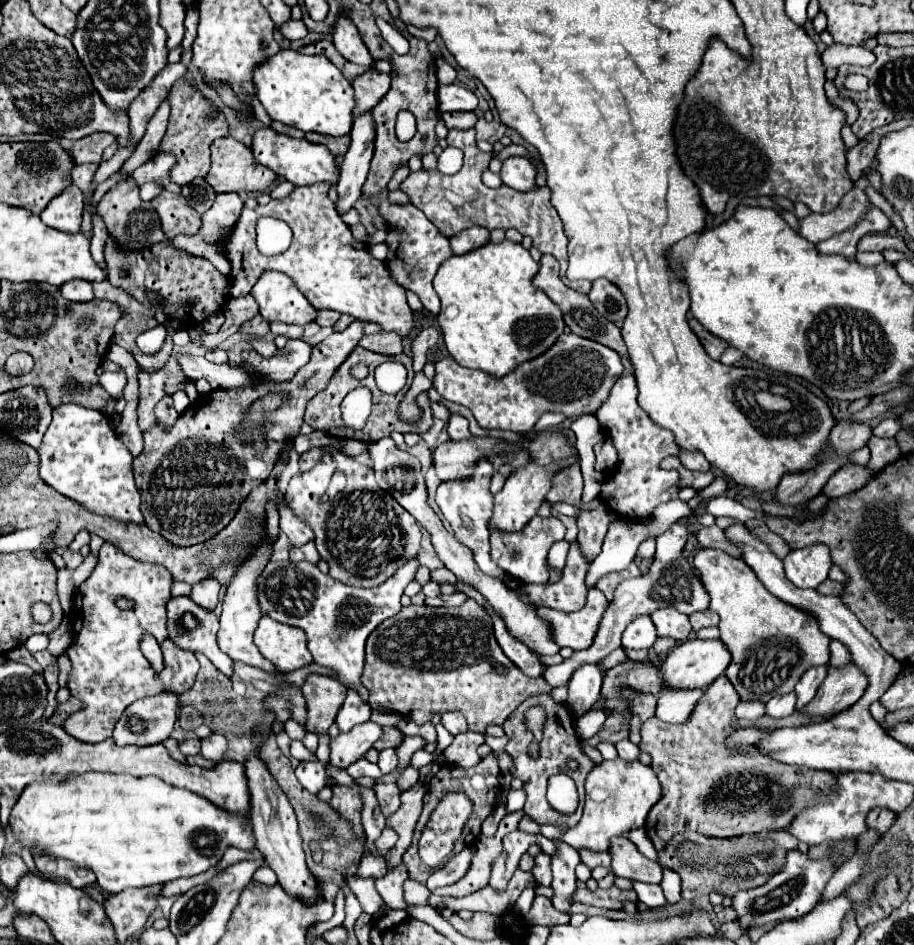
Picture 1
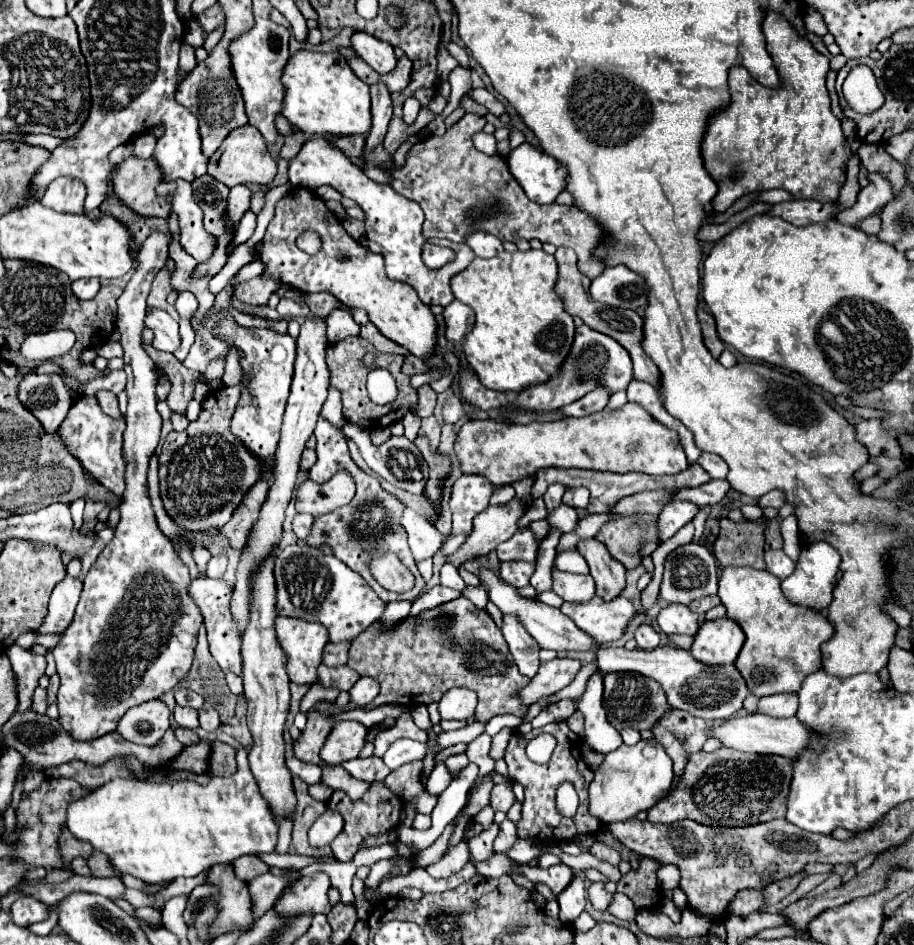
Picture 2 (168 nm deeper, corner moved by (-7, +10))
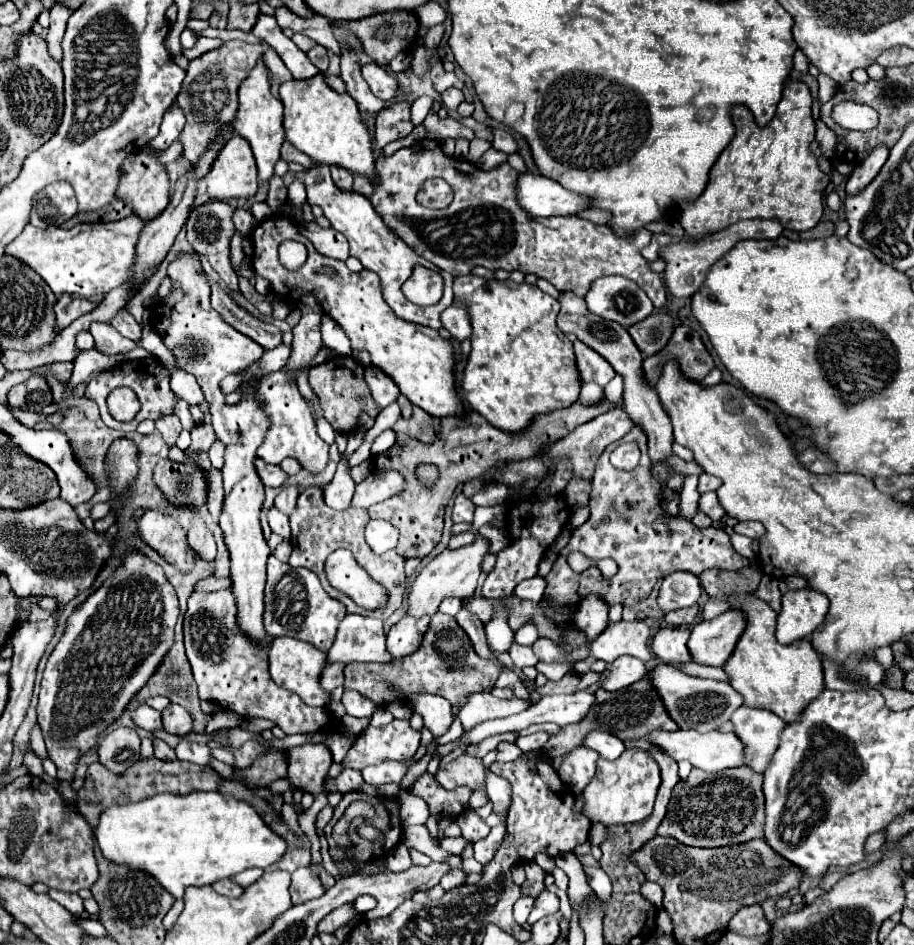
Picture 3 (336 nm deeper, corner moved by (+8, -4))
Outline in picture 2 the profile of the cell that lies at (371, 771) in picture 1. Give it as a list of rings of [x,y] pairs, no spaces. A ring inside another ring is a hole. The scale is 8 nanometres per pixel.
[[[370,756],[370,758],[352,758],[342,762],[342,768],[350,774],[356,776],[358,780],[374,782],[374,780],[384,780],[392,770],[382,762],[382,758]]]

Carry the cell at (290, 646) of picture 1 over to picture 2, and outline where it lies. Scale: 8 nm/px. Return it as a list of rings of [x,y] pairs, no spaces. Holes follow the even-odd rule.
[[[278,616],[276,634],[282,650],[288,654],[286,670],[290,682],[306,686],[316,684],[316,668],[322,664],[322,650],[328,642],[328,630],[318,622]]]

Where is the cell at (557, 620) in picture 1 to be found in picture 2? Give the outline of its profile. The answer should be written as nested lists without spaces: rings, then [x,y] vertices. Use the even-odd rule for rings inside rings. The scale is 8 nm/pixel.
[[[598,596],[582,604],[566,602],[562,612],[574,620],[578,628],[588,632],[598,644],[620,640],[636,616],[636,608],[624,596],[618,596],[612,602],[604,602]]]

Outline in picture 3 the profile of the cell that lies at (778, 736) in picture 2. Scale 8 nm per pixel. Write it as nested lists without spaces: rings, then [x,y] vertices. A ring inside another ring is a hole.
[[[653,730],[647,740],[653,746],[659,746],[661,750],[665,750],[677,762],[679,760],[689,760],[693,766],[697,766],[697,768],[701,768],[705,772],[723,772],[723,770],[729,770],[729,768],[745,766],[745,744],[733,732],[713,730],[713,732],[699,734],[695,730],[685,730],[685,732],[683,730],[677,730],[677,732]]]

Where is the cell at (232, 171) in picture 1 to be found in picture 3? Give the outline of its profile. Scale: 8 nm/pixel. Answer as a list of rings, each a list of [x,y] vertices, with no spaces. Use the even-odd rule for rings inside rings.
[[[235,134],[219,150],[205,182],[213,200],[253,198],[257,194],[257,166],[249,142]]]

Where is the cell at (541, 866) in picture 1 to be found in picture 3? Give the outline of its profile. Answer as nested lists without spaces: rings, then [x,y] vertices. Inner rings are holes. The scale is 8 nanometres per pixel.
[[[543,890],[537,898],[535,898],[535,906],[533,906],[533,912],[531,912],[531,918],[533,920],[539,920],[541,916],[545,914],[553,914],[559,910],[559,898],[549,892],[549,890]]]

